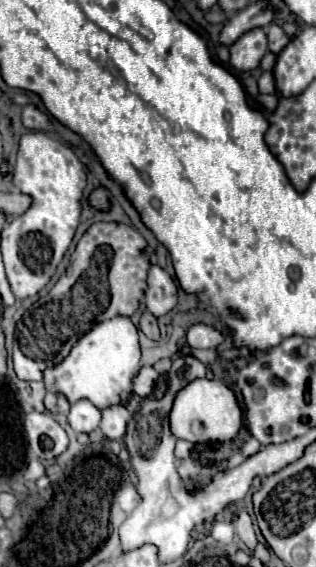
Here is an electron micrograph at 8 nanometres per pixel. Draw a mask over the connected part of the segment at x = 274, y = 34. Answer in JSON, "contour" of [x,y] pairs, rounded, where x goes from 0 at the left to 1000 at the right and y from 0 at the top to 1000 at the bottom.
{"contour":[[[854,42],[842,49],[842,56],[848,56],[848,88],[861,95],[880,95],[918,74],[918,67],[899,60],[899,53],[886,46],[873,46],[873,42]]]}

